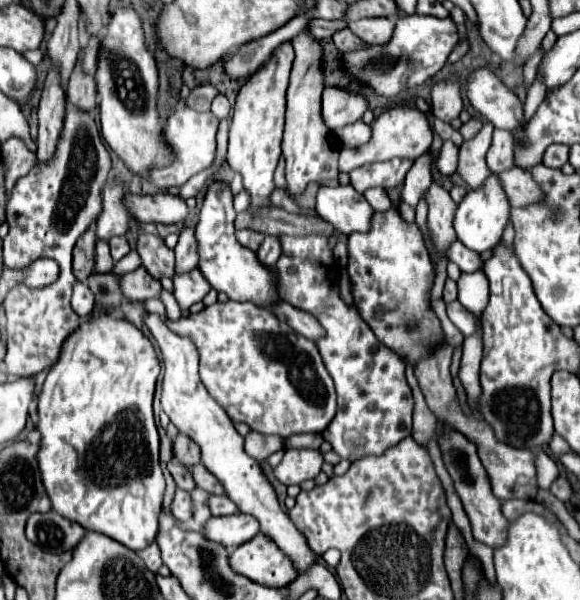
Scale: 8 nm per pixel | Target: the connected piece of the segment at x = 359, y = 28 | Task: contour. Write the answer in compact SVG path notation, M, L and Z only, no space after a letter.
M363 18L349 22L349 28L367 44L387 44L387 40L393 36L395 22L389 18Z

